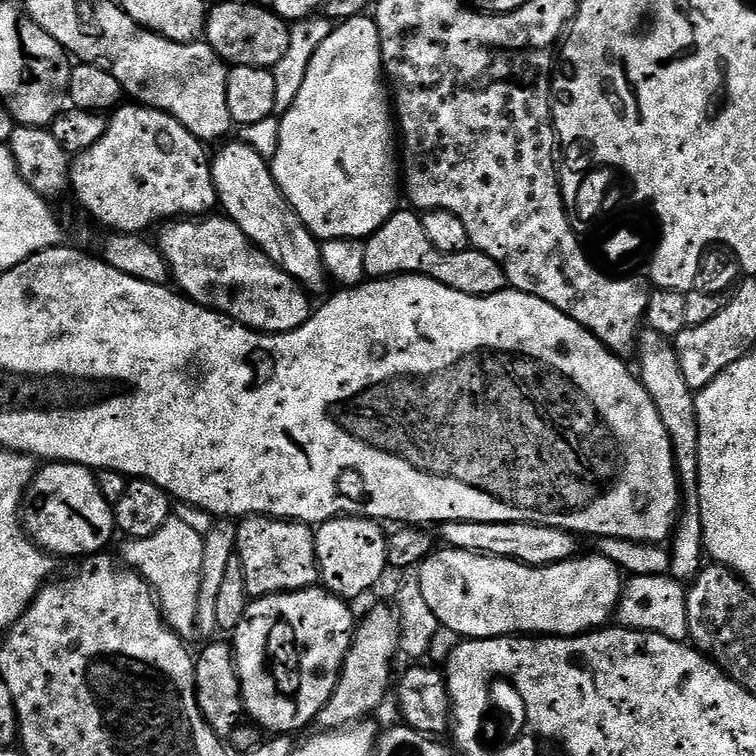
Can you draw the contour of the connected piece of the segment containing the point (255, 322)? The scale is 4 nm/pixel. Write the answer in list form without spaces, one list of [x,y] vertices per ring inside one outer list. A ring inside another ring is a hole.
[[[209,214],[203,218],[180,218],[165,223],[160,230],[158,247],[168,264],[171,279],[174,284],[176,280],[175,287],[194,303],[229,316],[246,328],[269,334],[298,330],[312,316],[314,304],[308,301],[309,293],[293,276],[286,274],[265,252],[260,251],[233,220],[220,214]]]

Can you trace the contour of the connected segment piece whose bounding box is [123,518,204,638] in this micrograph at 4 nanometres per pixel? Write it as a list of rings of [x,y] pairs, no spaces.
[[[170,518],[150,538],[129,539],[123,563],[151,586],[160,614],[169,628],[182,638],[197,631],[199,578],[202,571],[204,537],[178,519]]]

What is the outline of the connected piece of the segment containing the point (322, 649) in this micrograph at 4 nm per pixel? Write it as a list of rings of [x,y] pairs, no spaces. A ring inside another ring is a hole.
[[[323,586],[303,588],[297,592],[279,592],[273,596],[261,596],[253,599],[251,603],[249,603],[246,614],[242,618],[240,625],[236,627],[234,633],[236,669],[240,675],[245,713],[250,717],[250,720],[252,716],[254,723],[261,724],[266,731],[272,732],[268,734],[293,734],[292,732],[298,731],[299,728],[306,727],[311,720],[313,723],[313,721],[319,717],[322,706],[326,706],[326,702],[334,694],[336,683],[340,681],[340,671],[344,665],[344,659],[350,650],[354,635],[354,619],[352,620],[352,612],[348,608],[351,608],[349,601],[340,599],[340,597],[334,595],[333,592],[328,591],[328,589]]]

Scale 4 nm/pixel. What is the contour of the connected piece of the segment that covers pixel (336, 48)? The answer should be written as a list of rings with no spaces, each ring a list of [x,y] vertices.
[[[371,15],[356,16],[352,20],[337,23],[331,29],[329,37],[315,50],[310,58],[309,68],[302,88],[298,92],[293,105],[287,113],[279,117],[280,137],[276,156],[270,161],[272,176],[282,194],[288,199],[288,205],[300,215],[300,220],[321,241],[325,240],[358,240],[373,236],[387,220],[398,210],[396,192],[398,196],[398,136],[394,131],[394,108],[390,103],[389,93],[386,91],[386,77],[380,62],[380,39],[378,26]]]

